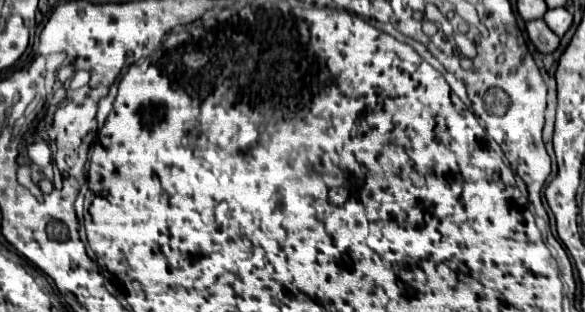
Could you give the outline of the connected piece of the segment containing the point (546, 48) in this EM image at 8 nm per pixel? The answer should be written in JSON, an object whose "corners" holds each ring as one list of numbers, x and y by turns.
{"corners":[[534,20,534,22,526,22,526,32,528,32,528,38,530,42,536,46,538,52,542,54,552,54,558,44,560,44,560,38,546,26,544,20]]}

